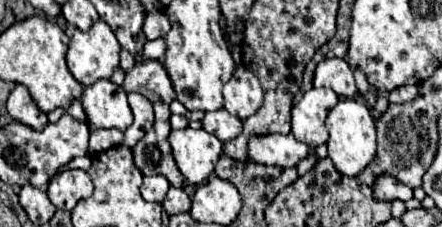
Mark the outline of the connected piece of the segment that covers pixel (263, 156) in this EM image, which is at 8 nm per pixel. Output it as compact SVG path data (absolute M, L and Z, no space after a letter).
M256 135L248 139L248 155L262 165L290 167L310 155L314 147L296 141L288 135Z

